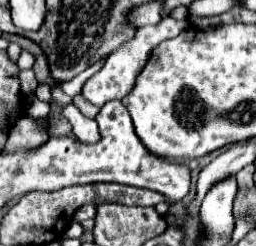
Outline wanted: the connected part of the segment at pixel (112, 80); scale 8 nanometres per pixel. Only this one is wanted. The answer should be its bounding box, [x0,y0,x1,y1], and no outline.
[83,17,189,107]

